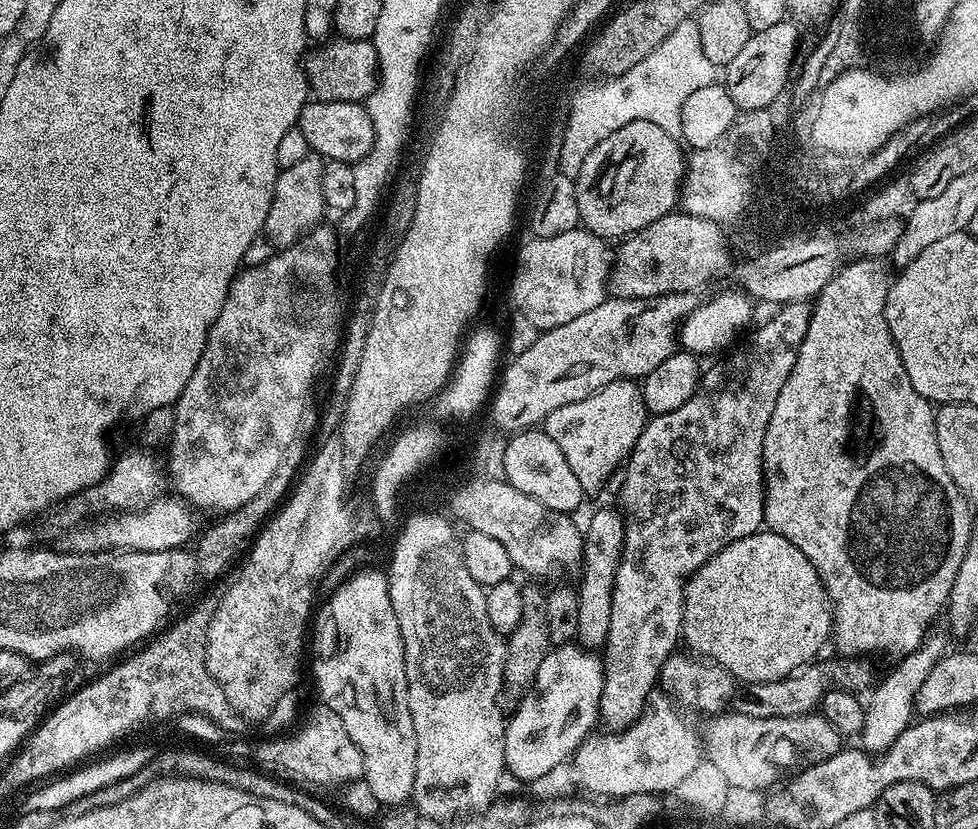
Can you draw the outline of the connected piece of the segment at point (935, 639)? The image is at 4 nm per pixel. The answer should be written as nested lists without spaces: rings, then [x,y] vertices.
[[[929,631],[918,646],[918,650],[914,650],[909,656],[903,657],[897,663],[900,665],[881,684],[879,681],[871,689],[870,695],[872,697],[866,700],[864,710],[864,729],[858,737],[859,747],[863,751],[869,754],[884,752],[895,742],[898,734],[905,732],[909,724],[913,723],[918,690],[922,690],[922,682],[926,682],[930,670],[934,670],[934,666],[946,655],[946,649],[949,647],[949,645],[947,646],[949,637],[947,635],[944,637],[942,633],[936,631]]]

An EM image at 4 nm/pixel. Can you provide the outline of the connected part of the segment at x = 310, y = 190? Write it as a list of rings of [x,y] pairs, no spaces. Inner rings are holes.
[[[315,154],[302,158],[302,162],[298,162],[295,166],[279,169],[274,186],[274,198],[270,202],[270,214],[266,214],[264,219],[262,235],[248,248],[249,261],[266,260],[269,256],[281,252],[283,248],[288,248],[294,242],[298,242],[323,221],[320,220],[324,212],[326,213],[322,194],[323,169],[324,160]]]

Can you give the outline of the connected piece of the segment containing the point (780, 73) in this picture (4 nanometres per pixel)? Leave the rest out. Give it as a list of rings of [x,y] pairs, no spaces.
[[[791,18],[774,22],[774,26],[766,30],[753,32],[750,42],[746,42],[746,46],[742,46],[742,50],[734,58],[730,58],[728,64],[723,65],[722,83],[740,112],[771,109],[772,103],[783,94],[784,87],[789,87],[788,75],[792,72],[792,59],[795,58],[796,47],[800,44],[800,31],[802,31],[801,25]]]

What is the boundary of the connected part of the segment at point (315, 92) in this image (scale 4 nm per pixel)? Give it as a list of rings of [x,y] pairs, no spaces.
[[[329,39],[327,42],[313,47],[307,53],[303,66],[304,73],[308,76],[311,95],[317,100],[326,102],[354,102],[358,104],[367,101],[380,79],[378,54],[371,40]]]

